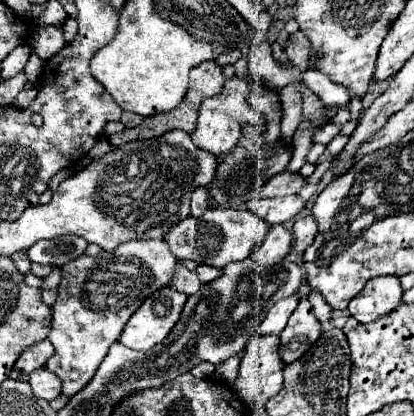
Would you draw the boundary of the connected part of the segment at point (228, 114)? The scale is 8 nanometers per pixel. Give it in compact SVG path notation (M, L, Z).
M231 76L231 78L225 80L221 94L217 94L213 98L205 98L201 102L201 108L199 108L197 128L191 134L193 144L201 150L207 150L207 152L215 154L215 156L223 156L223 154L229 154L237 146L237 142L243 134L241 132L243 124L255 124L255 126L259 126L259 130L265 130L265 122L263 122L265 116L261 112L257 112L255 108L251 108L249 100L247 100L247 96L253 88L255 86L247 78Z

